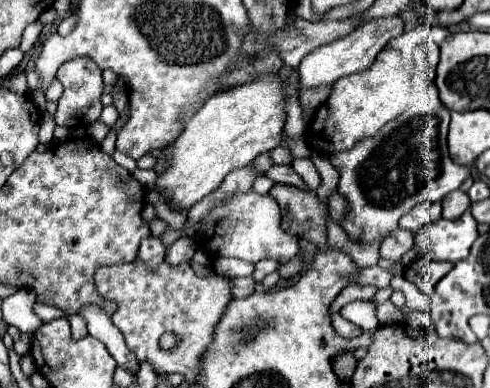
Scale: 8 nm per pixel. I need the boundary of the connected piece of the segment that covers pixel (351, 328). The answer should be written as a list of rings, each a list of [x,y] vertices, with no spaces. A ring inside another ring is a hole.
[[[339,312],[333,314],[331,322],[333,322],[333,330],[335,330],[339,336],[343,336],[343,338],[355,338],[355,336],[361,336],[361,332],[363,332],[359,326],[355,326],[355,324],[351,324],[349,320],[341,318]]]

